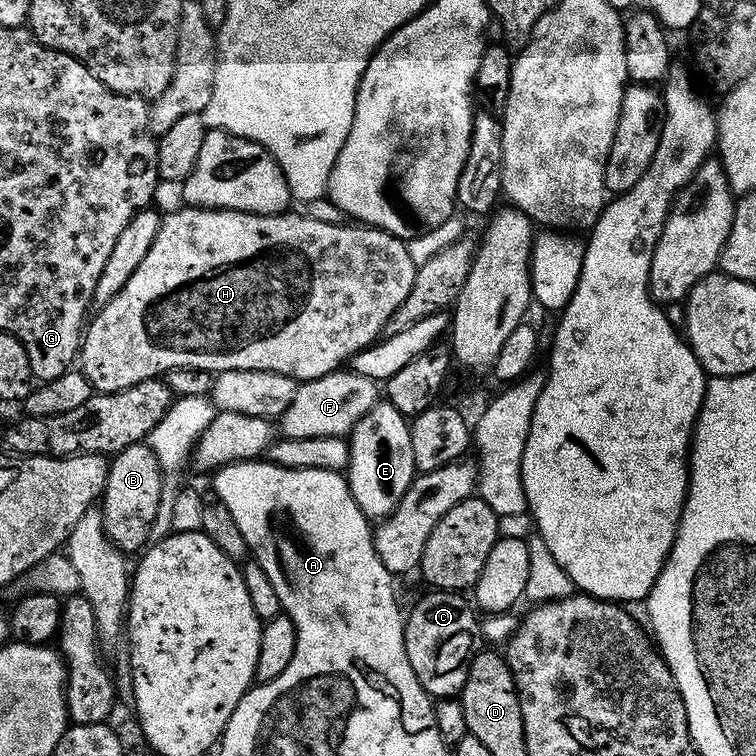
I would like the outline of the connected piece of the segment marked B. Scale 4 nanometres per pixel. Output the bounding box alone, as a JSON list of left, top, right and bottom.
[98,443,163,554]

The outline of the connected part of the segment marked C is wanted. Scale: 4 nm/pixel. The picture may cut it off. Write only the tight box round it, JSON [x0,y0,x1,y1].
[406,590,482,698]

